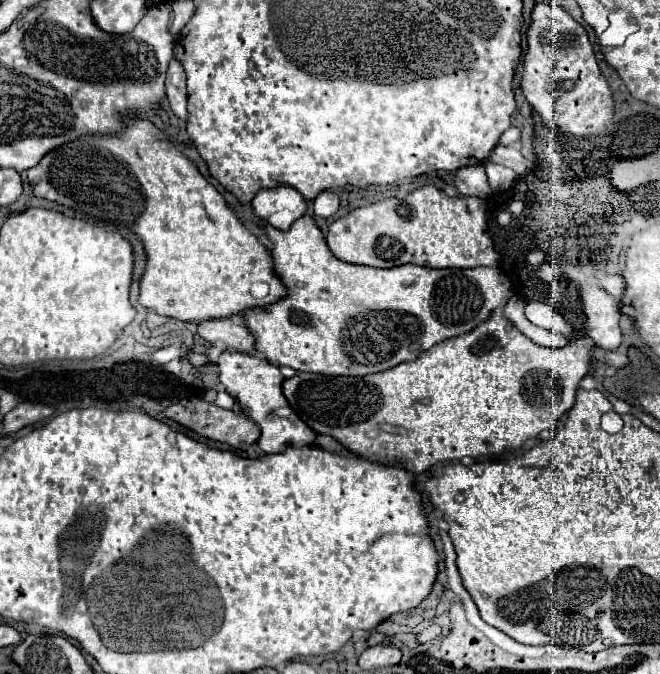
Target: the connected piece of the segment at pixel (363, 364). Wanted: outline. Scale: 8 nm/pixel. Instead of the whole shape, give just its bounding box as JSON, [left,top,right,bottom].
[242,214,480,376]

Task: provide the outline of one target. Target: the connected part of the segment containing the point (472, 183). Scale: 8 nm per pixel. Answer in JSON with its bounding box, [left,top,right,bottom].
[456,164,490,198]

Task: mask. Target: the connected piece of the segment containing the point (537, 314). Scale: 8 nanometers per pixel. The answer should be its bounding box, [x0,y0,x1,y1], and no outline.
[526,302,580,340]

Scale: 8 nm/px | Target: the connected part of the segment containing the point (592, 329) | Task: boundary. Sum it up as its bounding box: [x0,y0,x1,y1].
[580,284,622,352]

